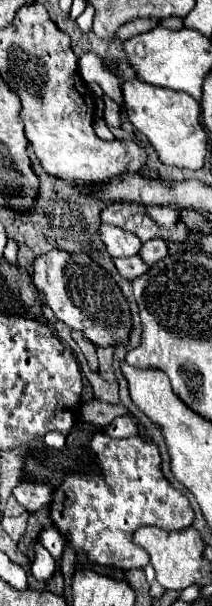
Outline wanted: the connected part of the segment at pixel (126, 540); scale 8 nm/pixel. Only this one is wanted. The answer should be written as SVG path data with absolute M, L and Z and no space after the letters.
M96 431L90 441L94 465L86 475L64 475L52 493L50 517L54 527L64 535L76 555L84 553L88 561L116 569L144 569L150 563L148 553L132 541L138 527L154 525L160 529L188 529L194 511L188 497L176 491L160 469L160 449L142 437L112 439L104 431Z

